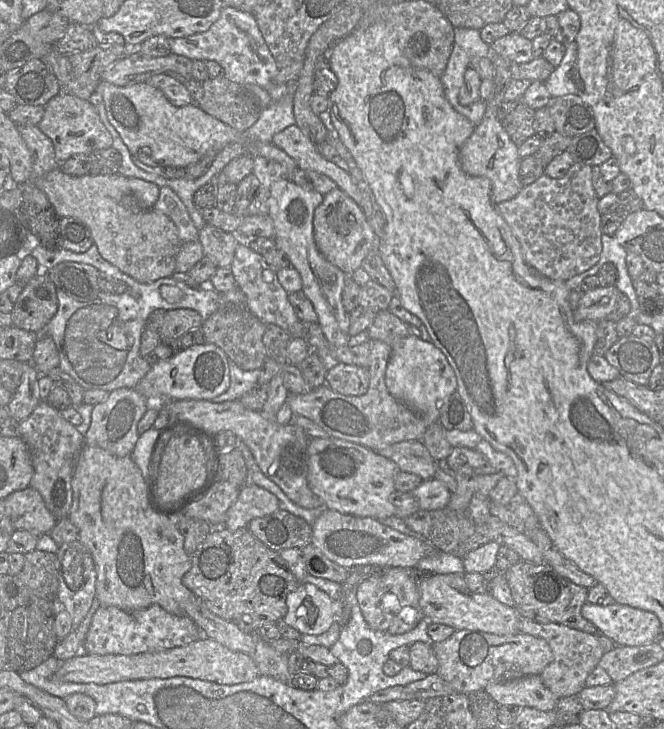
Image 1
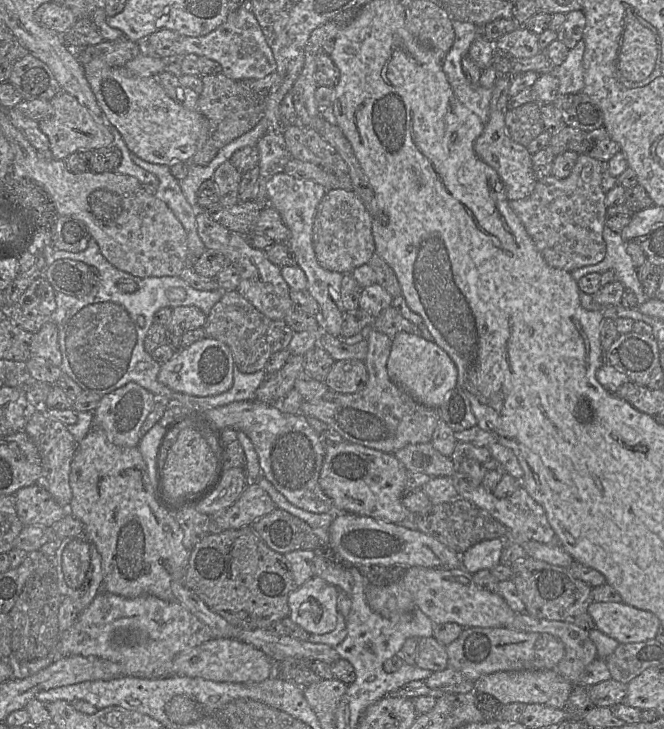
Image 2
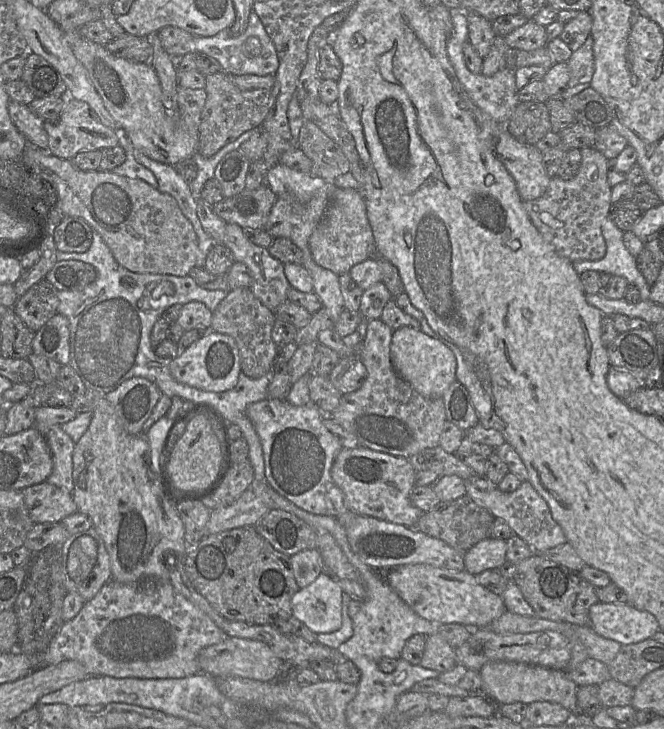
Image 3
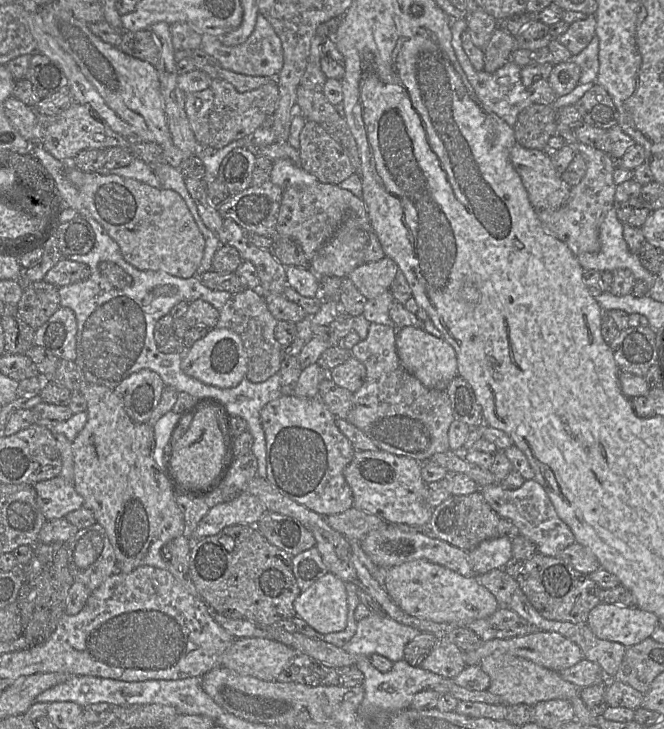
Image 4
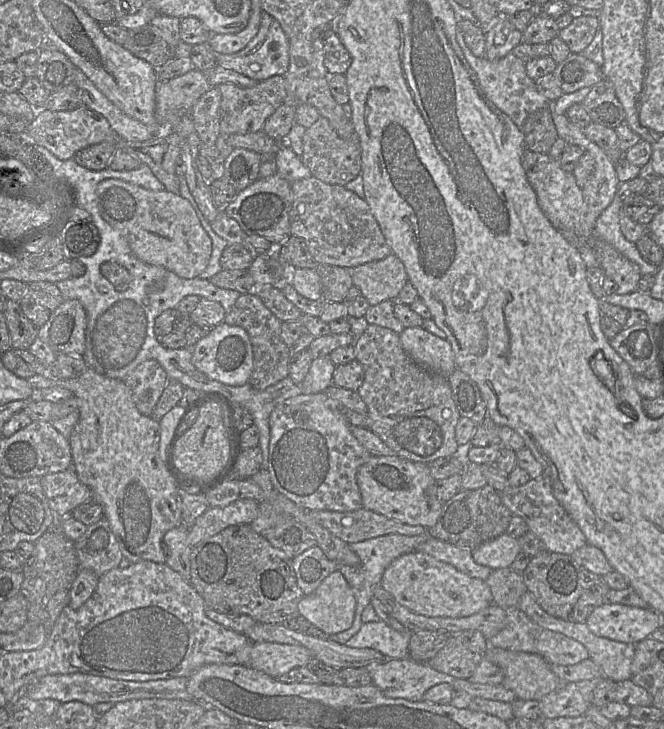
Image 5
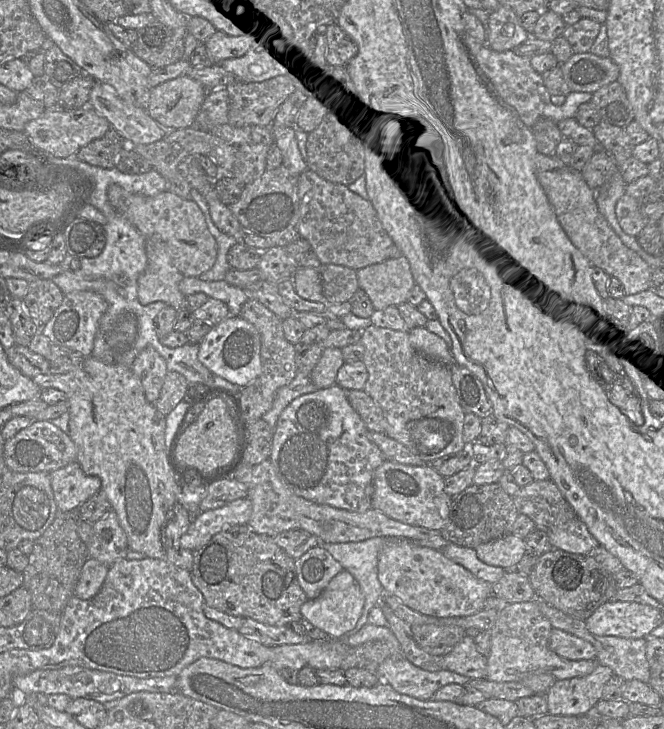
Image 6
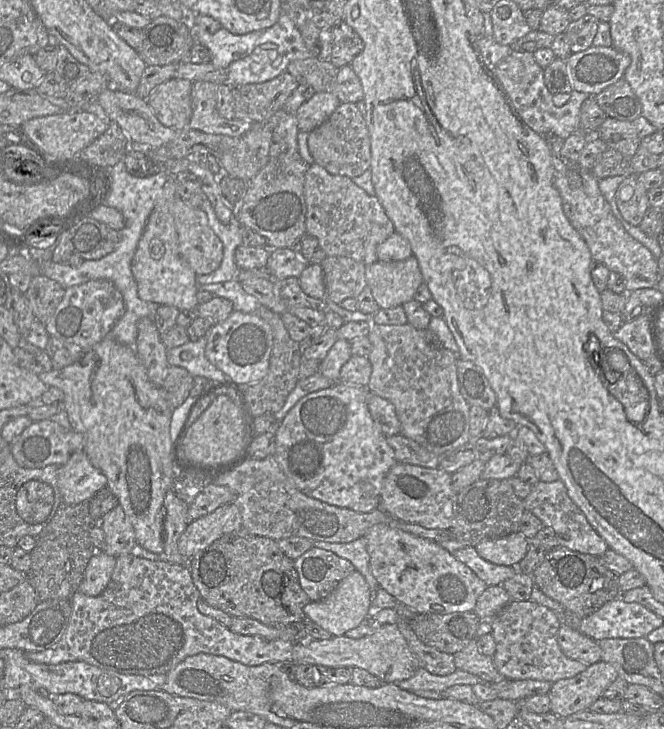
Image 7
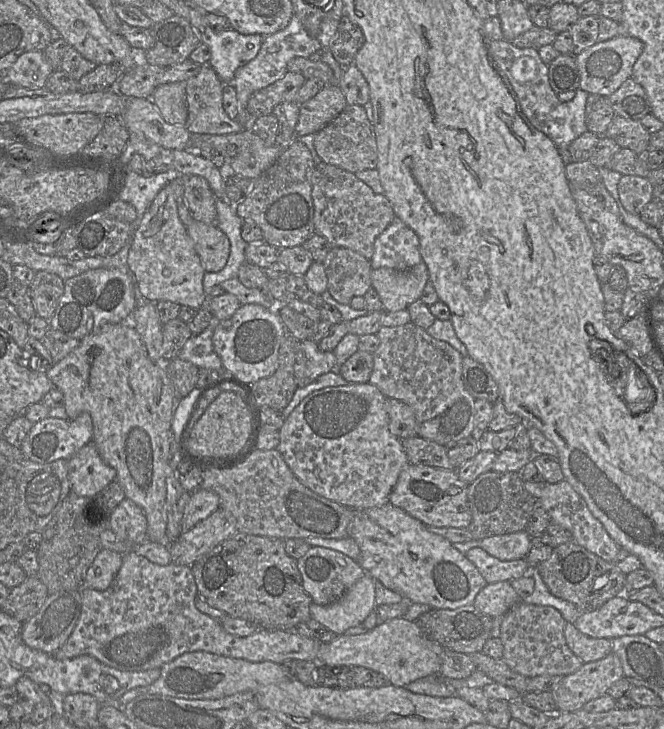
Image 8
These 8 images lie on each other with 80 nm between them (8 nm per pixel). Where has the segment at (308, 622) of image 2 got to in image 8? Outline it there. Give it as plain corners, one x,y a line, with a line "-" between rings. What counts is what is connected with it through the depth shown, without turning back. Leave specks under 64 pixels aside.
364,575
337,601
329,605
311,603
311,618
338,635
364,622
370,612
376,609
374,579

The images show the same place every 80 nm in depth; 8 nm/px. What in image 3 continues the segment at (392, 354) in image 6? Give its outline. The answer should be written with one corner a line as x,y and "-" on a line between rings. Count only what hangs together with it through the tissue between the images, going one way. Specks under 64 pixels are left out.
380,319
368,322
366,338
360,343
360,349
357,353
367,369
366,380
358,390
343,394
338,407
332,413
325,414
325,417
330,417
347,432
354,435
361,447
397,457
410,458
422,450
439,446
440,436
447,419
442,397
427,398
422,396
395,372
390,357
393,332
394,330

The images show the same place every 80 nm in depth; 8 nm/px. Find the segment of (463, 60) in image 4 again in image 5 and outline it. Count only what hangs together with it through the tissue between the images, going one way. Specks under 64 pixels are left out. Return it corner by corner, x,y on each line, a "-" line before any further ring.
459,28
456,38
466,59
477,75
479,88
484,97
506,114
519,128
532,112
548,107
550,101
538,92
535,81
528,77
526,63
523,60
512,53
494,61
490,61
486,57
477,57
467,46

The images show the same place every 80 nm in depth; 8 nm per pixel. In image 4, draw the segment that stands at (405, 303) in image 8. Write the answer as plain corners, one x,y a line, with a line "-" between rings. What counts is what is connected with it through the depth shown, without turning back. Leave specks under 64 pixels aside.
389,257
377,262
364,263
349,274
359,292
368,300
389,291
399,271
398,265

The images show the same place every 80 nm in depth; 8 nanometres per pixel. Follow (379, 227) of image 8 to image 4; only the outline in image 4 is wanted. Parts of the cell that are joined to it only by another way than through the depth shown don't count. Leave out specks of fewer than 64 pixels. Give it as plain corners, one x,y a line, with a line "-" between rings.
318,181
309,186
292,186
285,189
277,218
277,237
289,237
296,240
311,261
318,250
333,237
338,227
349,215
359,217
359,223
369,234
368,244
364,250
365,263
383,259
386,255
376,233
372,230
364,201
335,184

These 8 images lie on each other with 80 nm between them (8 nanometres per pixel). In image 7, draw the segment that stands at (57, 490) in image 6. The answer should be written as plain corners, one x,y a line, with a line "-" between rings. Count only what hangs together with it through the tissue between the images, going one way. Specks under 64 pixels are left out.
76,451
66,464
59,467
57,485
62,503
77,505
88,502
99,490
107,486
107,478
95,468
84,451

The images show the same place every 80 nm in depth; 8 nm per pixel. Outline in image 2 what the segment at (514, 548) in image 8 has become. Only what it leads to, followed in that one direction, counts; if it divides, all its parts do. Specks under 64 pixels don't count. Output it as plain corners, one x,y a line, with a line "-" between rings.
504,539
482,540
461,555
461,566
470,574
491,570
500,564

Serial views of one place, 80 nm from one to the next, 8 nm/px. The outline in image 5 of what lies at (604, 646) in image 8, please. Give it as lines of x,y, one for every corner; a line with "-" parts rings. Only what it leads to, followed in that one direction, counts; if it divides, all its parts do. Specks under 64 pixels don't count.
542,630
536,642
536,650
548,664
568,666
589,658
583,644
552,630

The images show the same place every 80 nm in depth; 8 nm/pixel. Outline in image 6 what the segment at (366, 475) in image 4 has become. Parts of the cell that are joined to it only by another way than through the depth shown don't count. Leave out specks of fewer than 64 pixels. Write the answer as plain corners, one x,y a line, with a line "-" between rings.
385,460
374,472
371,508
404,524
441,530
447,523
452,497
445,492
444,477
430,465
410,466

